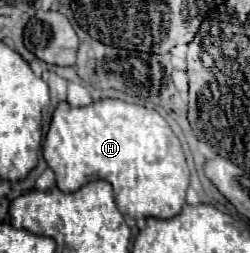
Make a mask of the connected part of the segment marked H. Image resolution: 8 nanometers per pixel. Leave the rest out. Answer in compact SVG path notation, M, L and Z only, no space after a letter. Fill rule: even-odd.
M116 98L96 100L80 108L74 108L68 102L60 102L52 116L42 152L48 166L54 170L56 186L62 192L74 192L92 180L108 180L114 186L116 206L124 216L130 214L132 218L172 218L186 204L184 198L190 180L186 156L182 152L180 140L170 130L168 122L152 108Z

